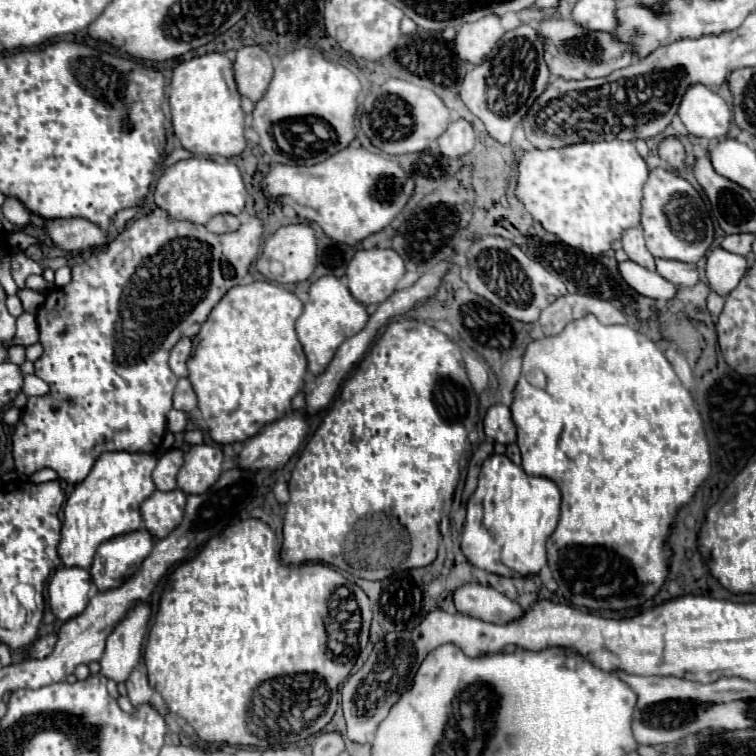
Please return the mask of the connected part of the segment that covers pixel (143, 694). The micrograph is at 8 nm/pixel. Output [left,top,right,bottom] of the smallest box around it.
[125,666,155,706]

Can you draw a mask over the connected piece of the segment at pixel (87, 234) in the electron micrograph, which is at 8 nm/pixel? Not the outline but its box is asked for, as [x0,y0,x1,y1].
[47,218,107,250]

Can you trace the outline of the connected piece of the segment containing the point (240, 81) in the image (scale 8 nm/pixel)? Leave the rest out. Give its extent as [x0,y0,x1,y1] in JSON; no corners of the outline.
[233,46,273,102]

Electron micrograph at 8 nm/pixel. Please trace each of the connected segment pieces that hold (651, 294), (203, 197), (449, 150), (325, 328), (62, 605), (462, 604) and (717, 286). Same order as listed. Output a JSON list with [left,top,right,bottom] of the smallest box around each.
[[621,260,679,300],[155,158,247,224],[439,118,475,158],[295,276,369,376],[49,568,91,620],[455,584,525,624],[707,248,747,296]]

